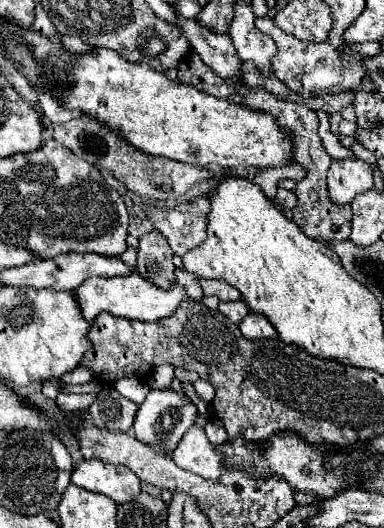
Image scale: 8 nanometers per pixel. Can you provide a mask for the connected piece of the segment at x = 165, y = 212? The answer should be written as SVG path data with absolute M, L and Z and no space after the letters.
M201 195L173 209L153 209L151 205L145 205L143 209L147 209L155 229L165 235L173 253L181 257L207 239L205 227L209 205L209 195Z

